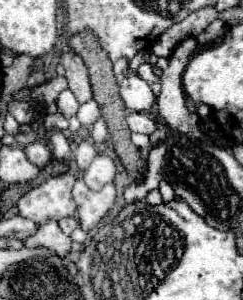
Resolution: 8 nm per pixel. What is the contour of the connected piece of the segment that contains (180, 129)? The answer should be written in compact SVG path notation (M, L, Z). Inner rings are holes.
M187 38L171 54L169 66L161 74L161 94L157 96L157 114L165 120L173 134L201 140L203 138L201 118L187 108L181 84L183 70L195 50L197 50L195 38Z

